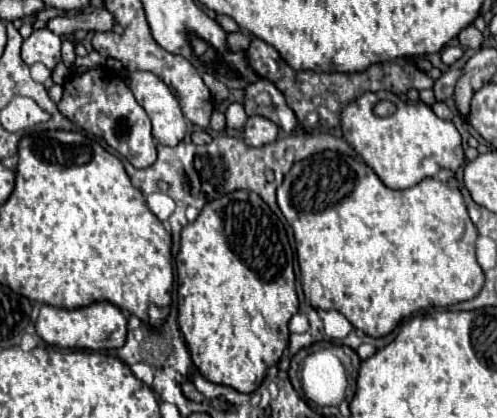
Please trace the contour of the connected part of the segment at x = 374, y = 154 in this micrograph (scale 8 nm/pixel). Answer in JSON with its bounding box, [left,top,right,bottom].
[343,92,465,190]

